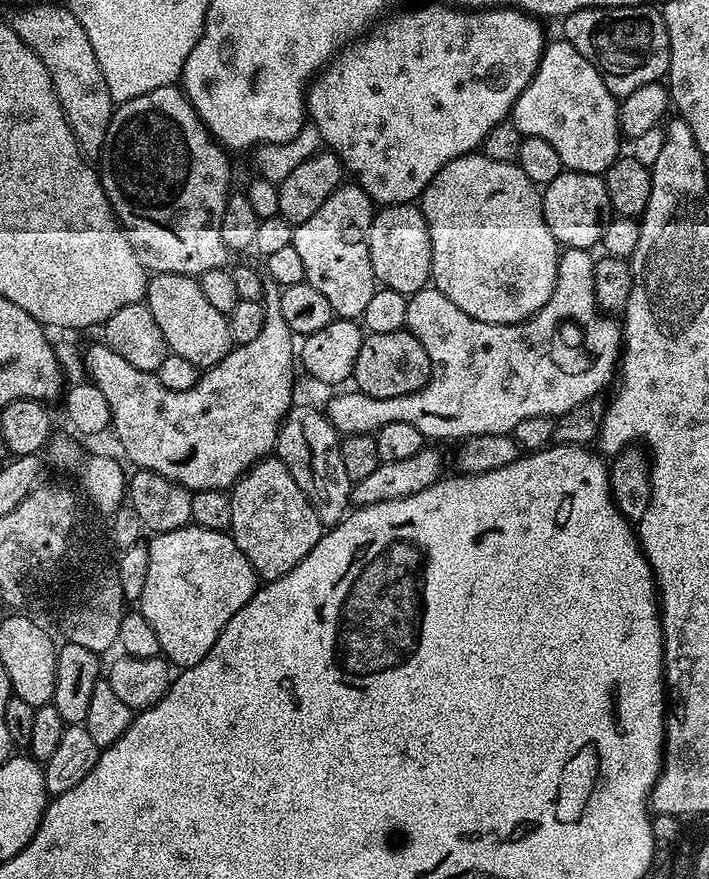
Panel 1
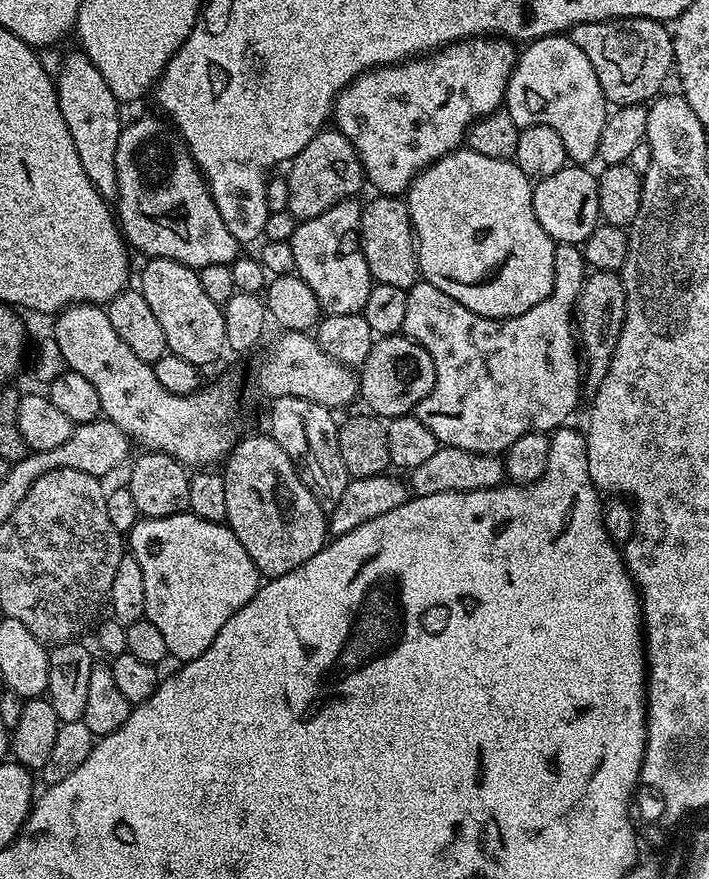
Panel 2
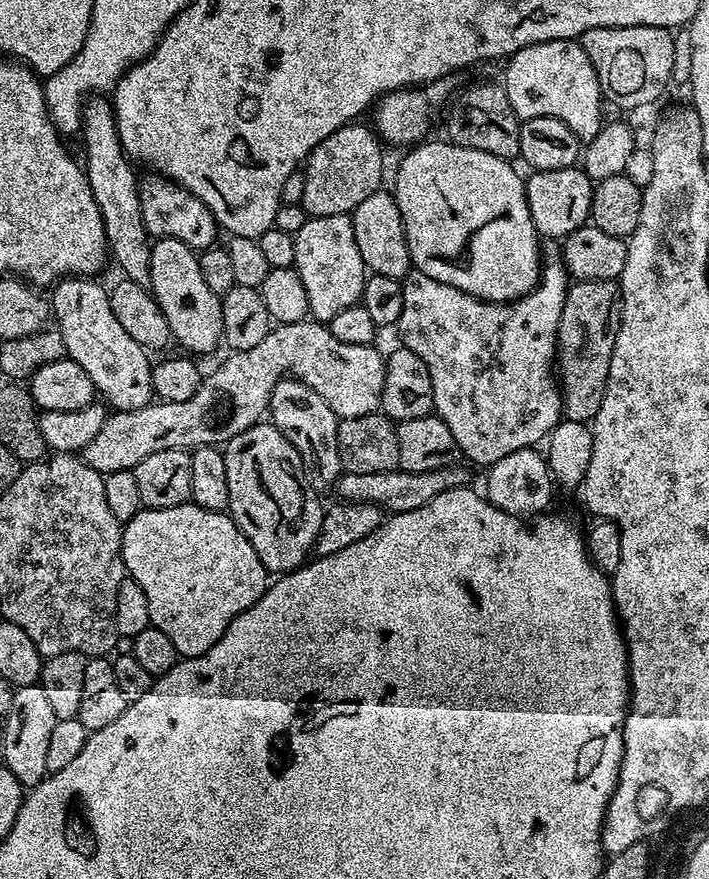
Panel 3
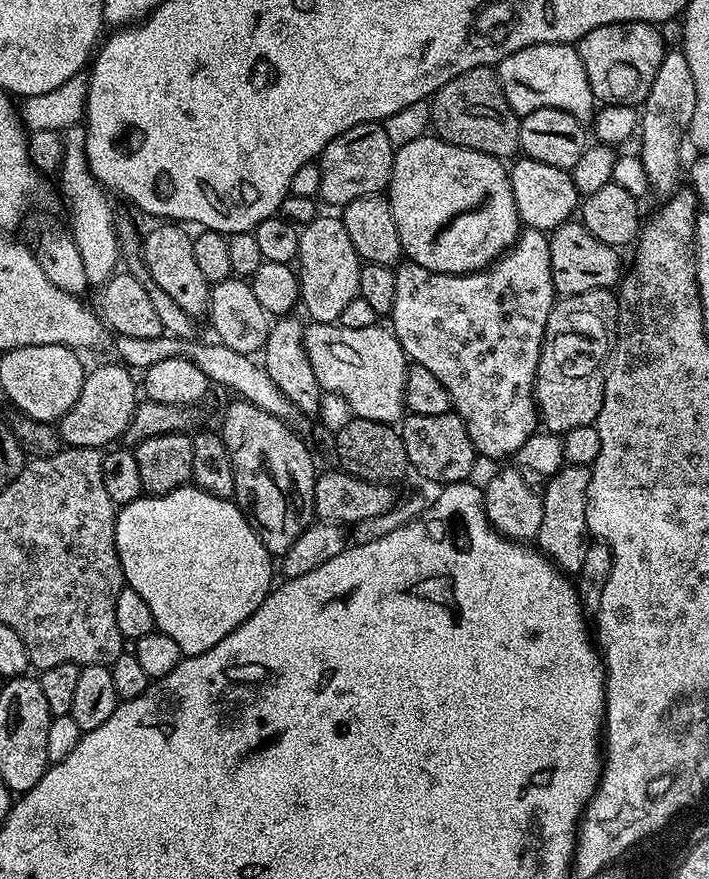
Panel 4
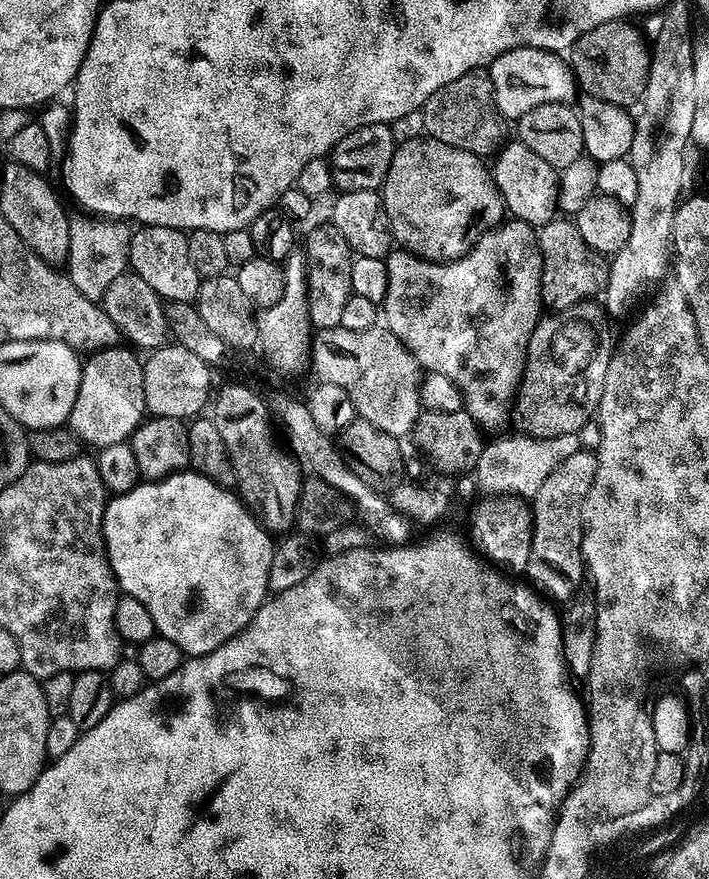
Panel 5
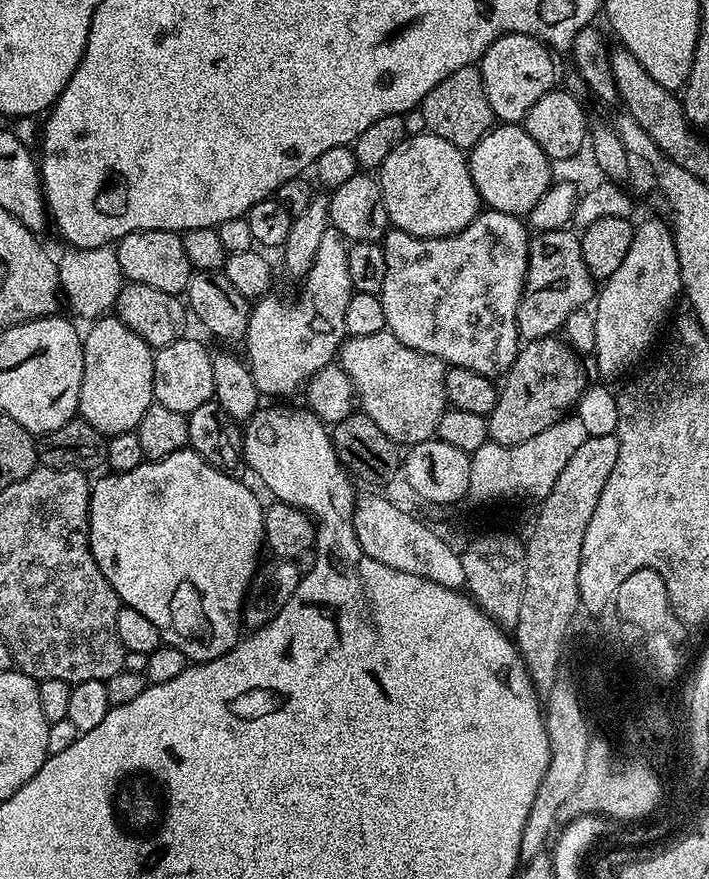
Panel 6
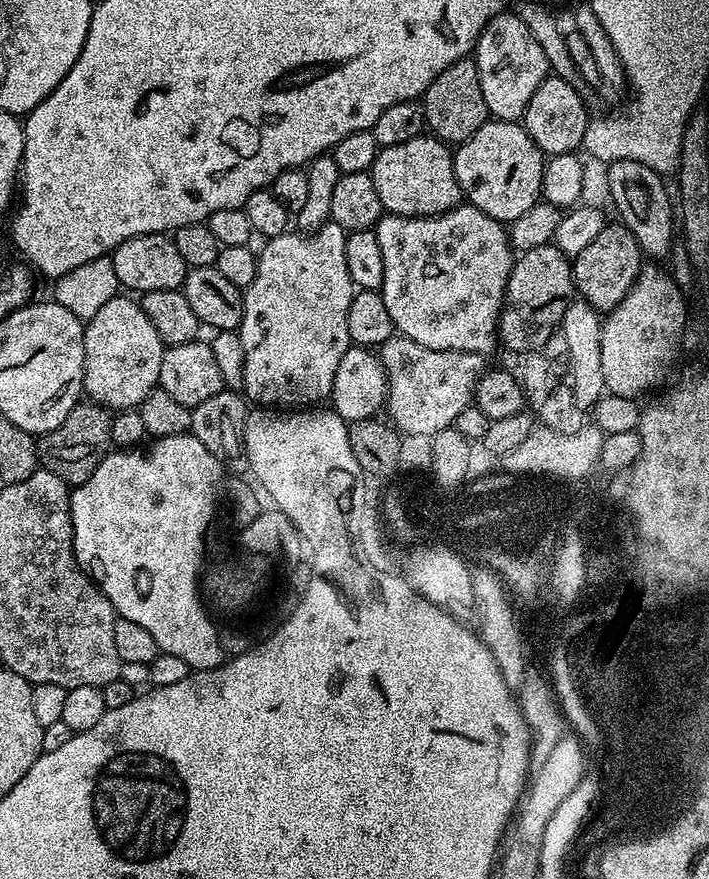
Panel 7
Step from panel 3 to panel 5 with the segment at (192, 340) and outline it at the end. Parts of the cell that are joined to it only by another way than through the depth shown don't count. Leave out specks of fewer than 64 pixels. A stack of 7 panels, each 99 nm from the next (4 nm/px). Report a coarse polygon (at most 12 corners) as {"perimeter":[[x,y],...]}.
{"perimeter":[[137,227],[128,268],[165,302],[195,301],[187,235]]}

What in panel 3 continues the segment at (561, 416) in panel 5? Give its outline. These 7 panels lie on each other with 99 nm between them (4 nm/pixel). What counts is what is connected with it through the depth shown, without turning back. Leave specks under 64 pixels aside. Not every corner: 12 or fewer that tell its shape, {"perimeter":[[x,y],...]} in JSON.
{"perimeter":[[615,280],[569,287],[556,335],[560,407],[602,406],[620,329]]}

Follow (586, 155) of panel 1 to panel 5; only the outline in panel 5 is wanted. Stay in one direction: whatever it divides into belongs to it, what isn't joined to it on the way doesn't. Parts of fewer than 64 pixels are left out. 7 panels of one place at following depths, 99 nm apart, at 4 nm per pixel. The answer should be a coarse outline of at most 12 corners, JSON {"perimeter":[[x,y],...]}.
{"perimeter":[[515,48],[487,69],[505,121],[566,104],[578,83],[563,55]]}

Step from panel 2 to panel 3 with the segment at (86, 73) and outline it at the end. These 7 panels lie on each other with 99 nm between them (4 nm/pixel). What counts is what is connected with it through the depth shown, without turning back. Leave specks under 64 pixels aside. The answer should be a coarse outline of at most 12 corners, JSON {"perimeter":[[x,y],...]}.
{"perimeter":[[111,99],[80,111],[111,263],[148,288],[152,244]]}

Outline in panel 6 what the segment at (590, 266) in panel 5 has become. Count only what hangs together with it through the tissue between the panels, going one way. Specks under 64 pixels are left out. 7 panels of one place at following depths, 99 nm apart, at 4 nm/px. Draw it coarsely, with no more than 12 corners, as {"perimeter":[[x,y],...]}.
{"perimeter":[[568,228],[536,232],[518,306],[521,341],[593,303],[597,281]]}

